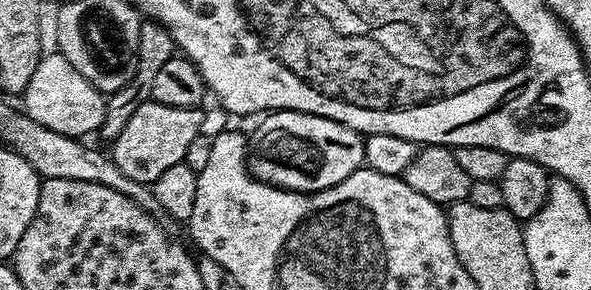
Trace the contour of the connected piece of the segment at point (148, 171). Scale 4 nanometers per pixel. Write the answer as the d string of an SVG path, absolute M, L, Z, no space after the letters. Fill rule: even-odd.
M147 100L126 122L122 134L111 141L110 155L112 161L126 174L126 178L134 178L134 182L152 184L170 166L184 163L186 150L194 138L205 131L203 107L179 108L178 106L162 106L157 100Z

